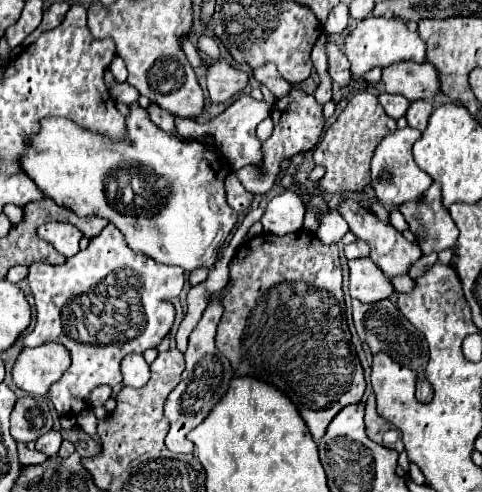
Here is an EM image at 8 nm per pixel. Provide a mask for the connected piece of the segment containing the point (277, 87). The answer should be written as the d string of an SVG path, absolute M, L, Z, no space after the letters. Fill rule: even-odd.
M271 62L263 64L263 66L255 68L255 70L251 70L251 74L253 74L253 78L259 84L267 86L275 94L275 98L281 98L281 96L285 96L291 90L291 84L281 78L281 74L277 72L277 68Z

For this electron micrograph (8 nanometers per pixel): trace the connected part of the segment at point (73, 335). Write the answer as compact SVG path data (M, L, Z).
M107 224L97 236L89 240L89 246L85 250L67 258L65 264L59 264L59 266L41 264L41 262L31 264L29 284L35 296L37 322L35 322L35 328L23 338L23 346L31 348L35 344L59 342L69 350L71 366L49 388L49 398L61 416L71 416L71 414L77 416L85 408L91 408L91 400L89 400L91 390L95 390L101 384L115 386L121 382L121 378L117 378L121 376L119 364L127 354L155 348L167 336L175 320L173 298L181 294L185 276L179 266L165 266L147 258L145 254L133 252L127 246L123 234L113 224Z

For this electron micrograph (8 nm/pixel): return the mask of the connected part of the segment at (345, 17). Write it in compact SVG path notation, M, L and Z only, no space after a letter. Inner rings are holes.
M337 4L327 16L327 20L323 24L323 32L329 34L329 36L331 34L341 34L347 28L347 24L349 24L349 6L347 4Z

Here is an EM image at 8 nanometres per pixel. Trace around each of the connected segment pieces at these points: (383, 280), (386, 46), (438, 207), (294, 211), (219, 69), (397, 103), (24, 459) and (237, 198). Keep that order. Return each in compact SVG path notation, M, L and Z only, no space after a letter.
M357 258L349 262L351 280L349 280L349 294L359 302L373 304L383 298L389 298L393 286L389 278L375 266L371 258Z
M369 16L355 24L351 34L345 40L345 54L351 62L351 72L355 76L365 74L367 70L379 66L391 66L395 62L411 60L411 62L425 62L425 42L419 38L417 32L409 32L407 24L401 22L401 18L375 18Z
M433 182L423 196L401 204L399 210L423 254L441 252L457 242L459 230L449 210L441 204L441 186L437 182Z
M285 190L283 194L275 196L263 214L263 230L275 236L285 236L297 232L303 226L305 206L301 196L293 190Z
M217 60L207 66L207 90L213 104L225 102L241 92L249 82L249 74L233 68L225 60Z
M381 92L379 94L379 102L381 102L381 106L385 108L385 112L391 116L391 118L401 118L401 116L405 116L405 112L407 112L407 108L409 108L409 100L405 100L403 96L395 96L395 94L387 94L387 92Z
M19 444L17 450L19 450L19 460L23 466L35 466L35 464L43 464L47 460L45 454L41 454L37 450L29 450L25 444Z
M229 172L229 176L225 178L225 192L227 192L227 202L235 212L249 210L249 206L253 202L253 194L243 188L243 184L235 176L235 172Z

